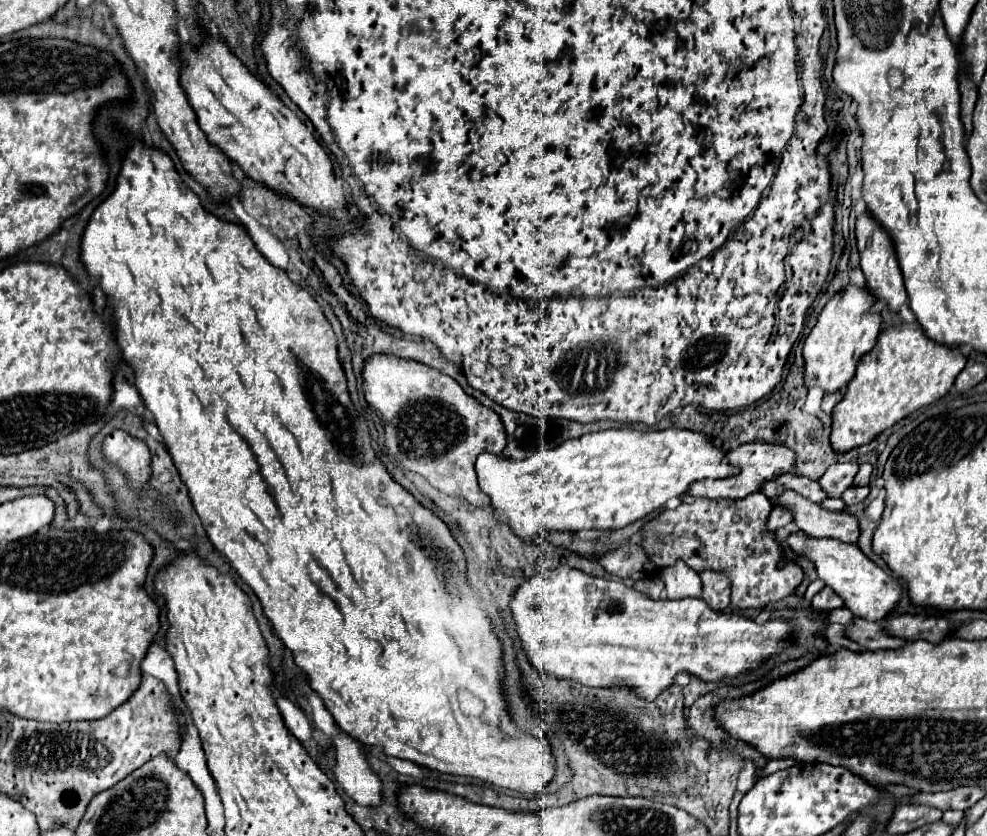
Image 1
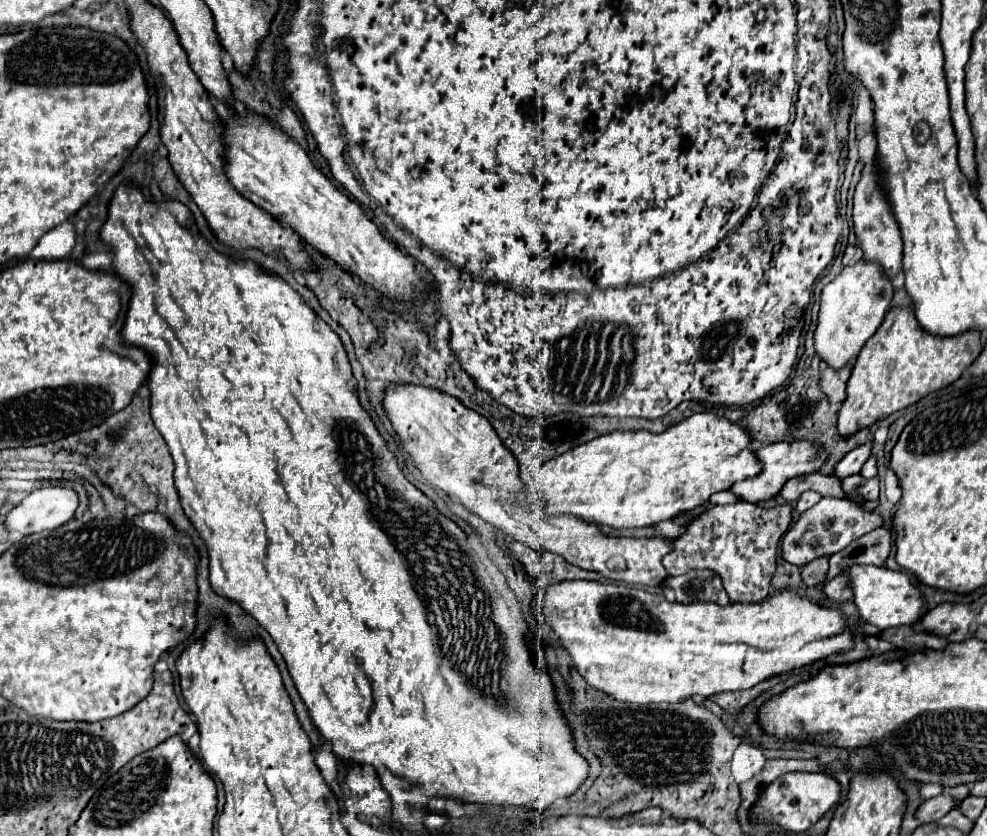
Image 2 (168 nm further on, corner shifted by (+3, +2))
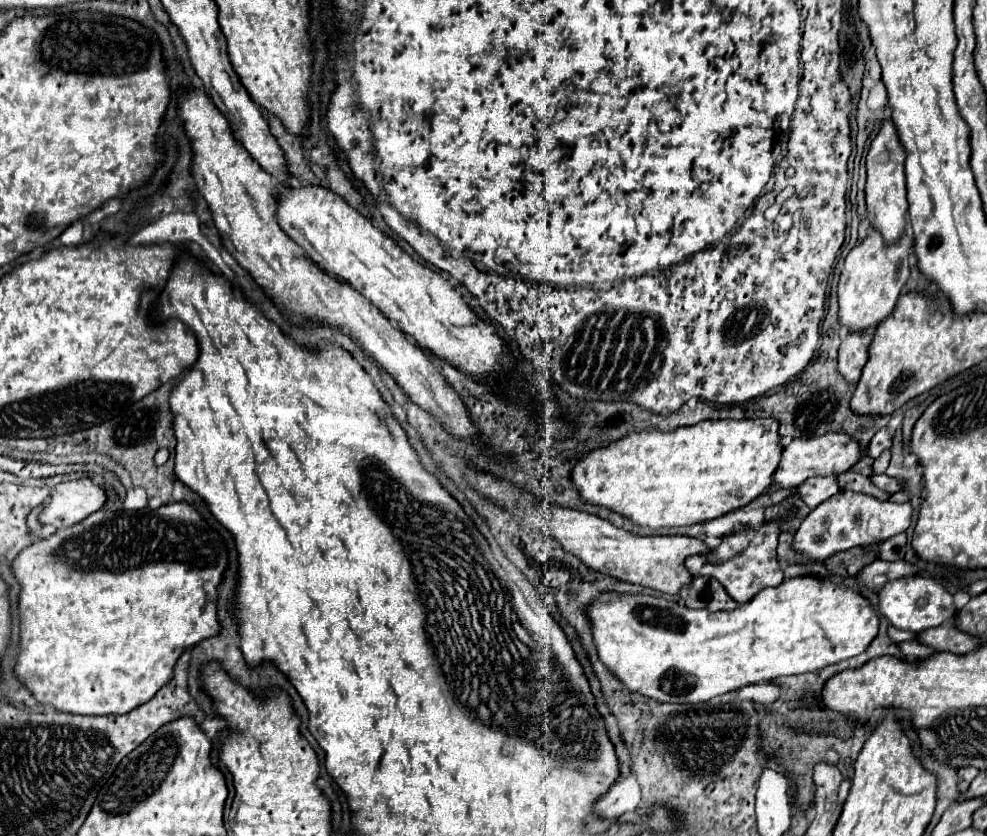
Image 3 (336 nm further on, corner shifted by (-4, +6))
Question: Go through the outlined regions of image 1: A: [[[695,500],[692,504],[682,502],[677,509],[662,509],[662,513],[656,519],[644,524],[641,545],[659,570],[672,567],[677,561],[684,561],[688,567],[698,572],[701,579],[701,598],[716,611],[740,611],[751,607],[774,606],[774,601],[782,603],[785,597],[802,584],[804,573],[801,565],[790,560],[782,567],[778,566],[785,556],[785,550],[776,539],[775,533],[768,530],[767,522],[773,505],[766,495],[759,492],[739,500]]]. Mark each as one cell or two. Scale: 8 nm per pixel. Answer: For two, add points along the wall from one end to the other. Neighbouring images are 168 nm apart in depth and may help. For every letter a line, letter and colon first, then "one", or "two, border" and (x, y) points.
A: two, border (698, 572), (704, 568), (710, 568), (723, 572), (728, 577), (730, 581), (730, 608)

